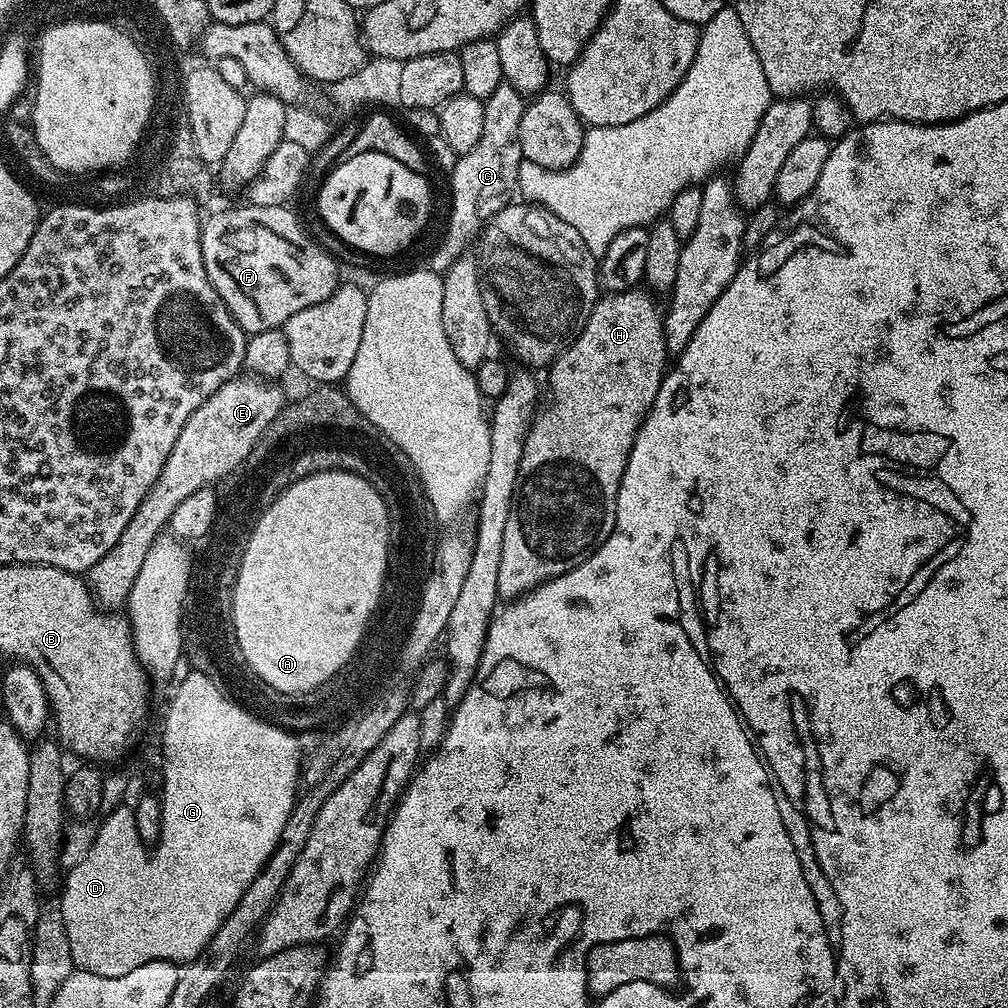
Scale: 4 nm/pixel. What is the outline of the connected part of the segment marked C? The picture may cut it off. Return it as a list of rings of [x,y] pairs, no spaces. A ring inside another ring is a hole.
[[[507,82],[498,86],[490,98],[484,101],[486,118],[482,121],[482,138],[474,145],[474,150],[457,156],[456,165],[450,173],[452,179],[452,209],[448,212],[448,229],[444,241],[432,256],[431,271],[443,274],[459,256],[469,251],[468,243],[477,239],[485,223],[498,210],[505,208],[513,199],[518,185],[518,166],[521,162],[518,126],[522,122],[525,97]]]

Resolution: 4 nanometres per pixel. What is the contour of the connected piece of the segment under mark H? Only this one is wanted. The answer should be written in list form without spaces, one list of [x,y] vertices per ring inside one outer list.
[[[643,287],[628,288],[625,292],[608,292],[597,300],[586,326],[578,334],[578,338],[552,361],[548,372],[548,405],[541,407],[535,413],[529,430],[528,437],[524,439],[524,453],[522,462],[518,466],[518,482],[514,490],[514,502],[510,506],[510,519],[506,522],[506,535],[502,538],[502,563],[498,569],[498,594],[500,600],[511,602],[519,600],[521,596],[537,591],[540,585],[549,580],[558,578],[575,568],[577,564],[586,562],[593,556],[604,543],[606,538],[616,528],[616,503],[618,502],[618,490],[622,482],[622,474],[626,470],[626,462],[630,450],[634,446],[634,438],[638,434],[640,424],[652,409],[654,398],[658,394],[660,384],[664,380],[664,374],[670,364],[670,353],[664,337],[664,317],[662,308],[656,305],[657,297],[651,291]]]

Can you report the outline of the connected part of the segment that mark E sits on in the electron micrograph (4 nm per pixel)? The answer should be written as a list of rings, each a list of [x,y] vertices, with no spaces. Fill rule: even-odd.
[[[248,374],[237,375],[224,383],[187,419],[162,474],[148,491],[134,517],[127,523],[119,542],[89,569],[88,584],[101,607],[116,610],[119,609],[116,607],[123,607],[127,603],[135,578],[149,550],[169,525],[180,498],[190,494],[202,482],[214,480],[216,476],[228,472],[230,468],[239,469],[244,464],[243,460],[247,461],[251,457],[253,448],[263,437],[270,422],[274,422],[274,418],[286,406],[284,392],[280,386],[279,383],[253,378]],[[214,446],[232,446],[232,450],[228,450],[232,452],[232,456],[222,456],[224,466],[220,464],[220,468],[210,468],[210,464],[206,464],[210,456],[208,448]],[[228,462],[232,462],[234,466],[228,466]]]

